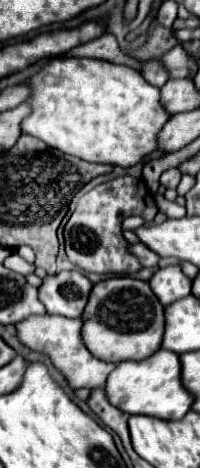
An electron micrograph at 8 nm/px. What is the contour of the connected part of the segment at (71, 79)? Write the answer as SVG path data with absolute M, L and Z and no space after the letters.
M56 57L56 59L50 59L36 75L28 77L26 81L26 87L30 87L30 99L26 99L26 103L32 107L32 113L28 115L28 119L22 119L20 127L26 135L32 135L36 139L42 139L46 145L62 151L62 153L68 153L68 155L74 155L78 159L84 159L84 161L90 161L90 163L110 163L110 165L120 165L120 167L132 167L136 163L140 163L140 159L148 153L152 153L156 147L156 135L158 131L162 129L162 125L170 119L170 113L164 111L164 107L160 105L160 89L158 87L152 87L142 75L138 75L136 69L132 67L126 67L126 65L116 65L116 63L110 63L110 61L100 61L100 59L88 59L88 57Z

